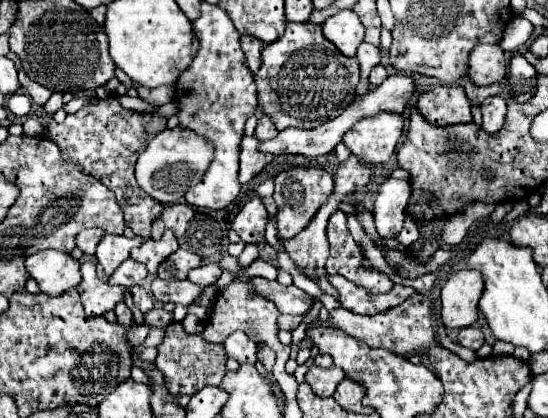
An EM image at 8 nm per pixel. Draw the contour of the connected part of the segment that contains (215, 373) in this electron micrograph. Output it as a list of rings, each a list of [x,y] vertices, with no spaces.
[[[171,323],[165,329],[165,339],[157,347],[159,355],[155,359],[157,369],[165,375],[167,389],[171,395],[195,395],[201,391],[205,385],[219,385],[221,377],[225,375],[225,363],[227,363],[227,353],[223,345],[209,343],[201,339],[201,335],[189,335],[183,331],[181,323]]]

